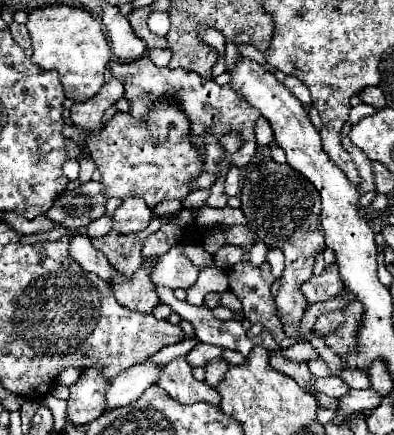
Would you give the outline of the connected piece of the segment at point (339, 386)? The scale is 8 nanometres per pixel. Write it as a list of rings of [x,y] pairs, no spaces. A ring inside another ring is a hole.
[[[332,376],[332,378],[314,378],[312,386],[318,392],[328,394],[330,398],[342,398],[346,392],[350,392],[350,386],[342,378],[338,378],[338,376]]]

